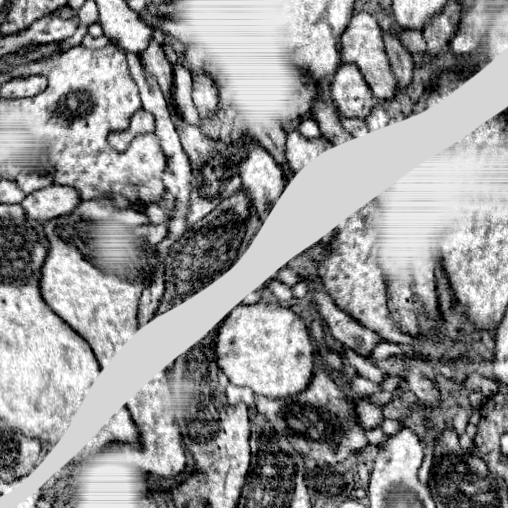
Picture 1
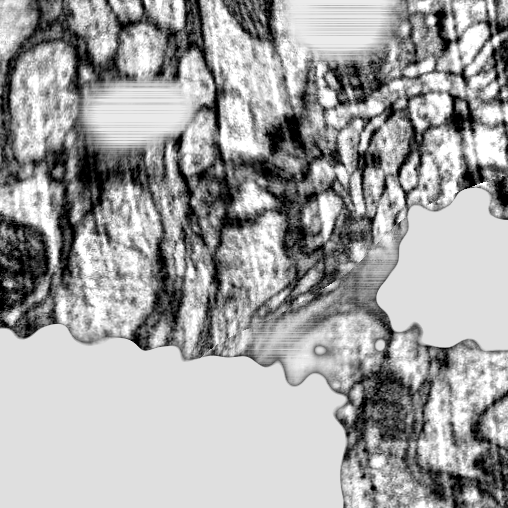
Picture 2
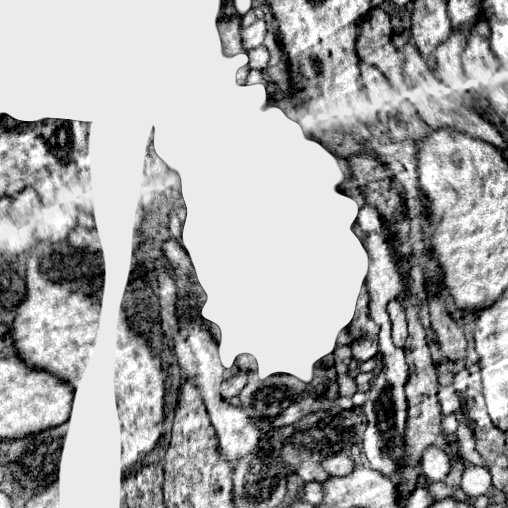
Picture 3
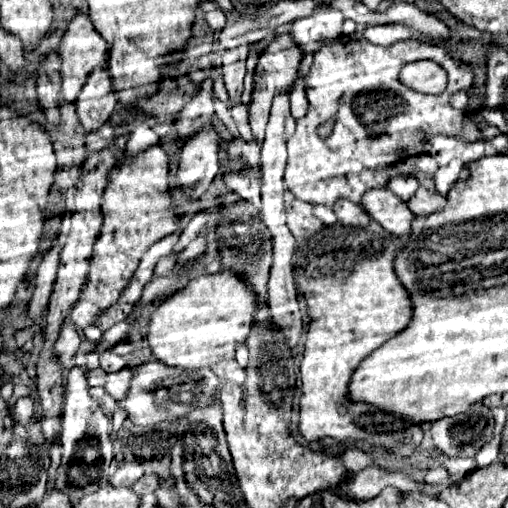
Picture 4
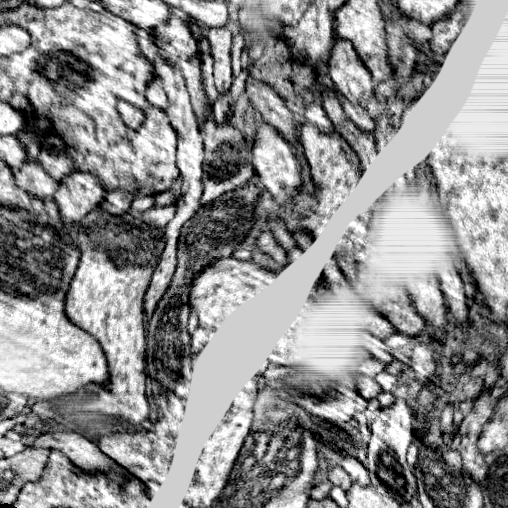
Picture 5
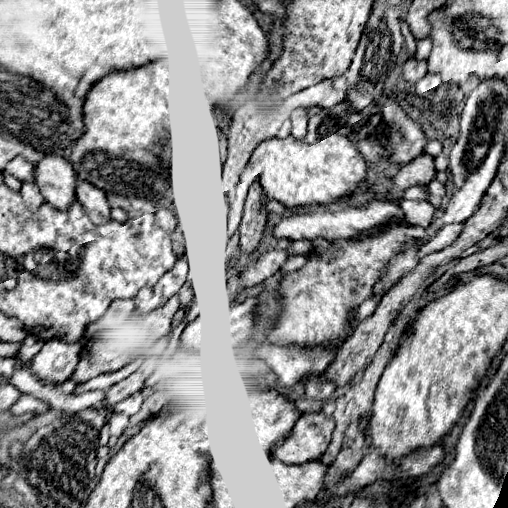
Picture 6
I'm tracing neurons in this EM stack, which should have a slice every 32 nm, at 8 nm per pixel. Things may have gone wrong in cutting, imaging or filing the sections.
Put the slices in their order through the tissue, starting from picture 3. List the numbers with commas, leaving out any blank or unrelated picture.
3, 6, 2, 4, 5, 1

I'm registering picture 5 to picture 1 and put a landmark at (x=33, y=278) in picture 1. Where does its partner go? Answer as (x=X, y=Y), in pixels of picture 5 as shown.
(x=65, y=293)

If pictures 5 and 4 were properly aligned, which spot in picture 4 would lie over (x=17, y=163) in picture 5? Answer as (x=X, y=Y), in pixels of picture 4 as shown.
(x=437, y=185)

